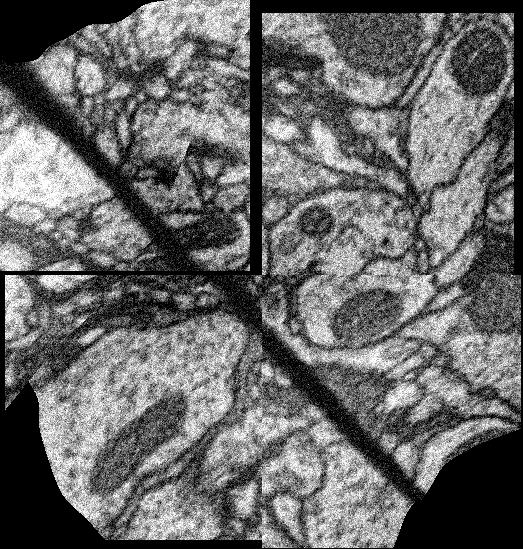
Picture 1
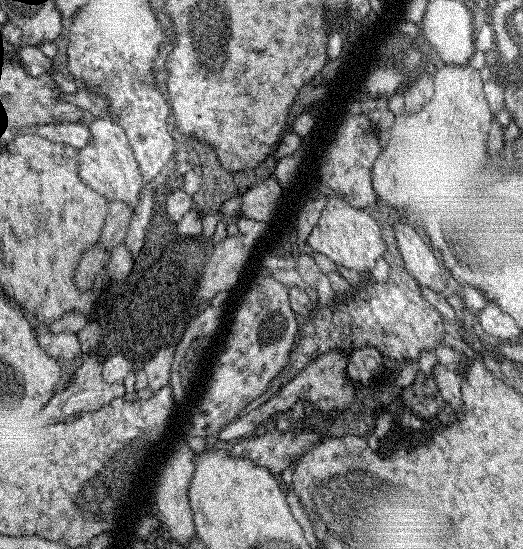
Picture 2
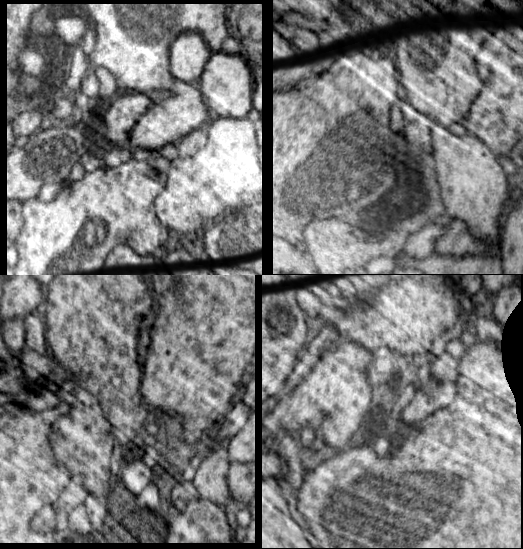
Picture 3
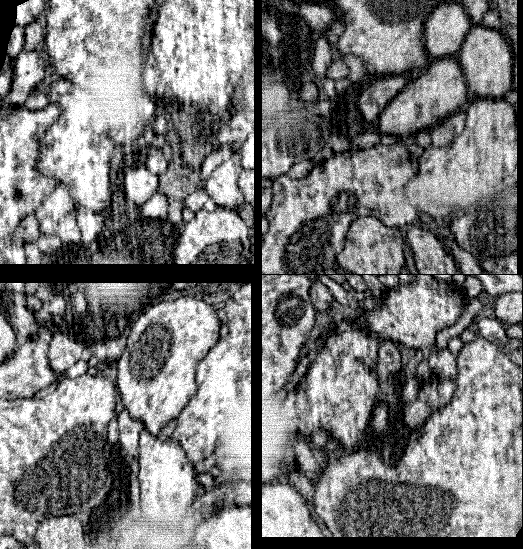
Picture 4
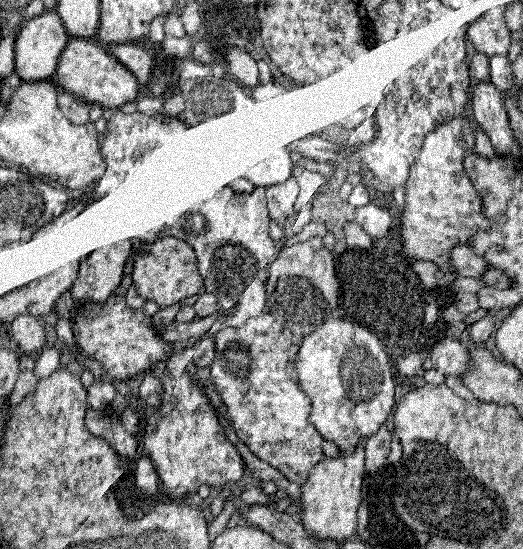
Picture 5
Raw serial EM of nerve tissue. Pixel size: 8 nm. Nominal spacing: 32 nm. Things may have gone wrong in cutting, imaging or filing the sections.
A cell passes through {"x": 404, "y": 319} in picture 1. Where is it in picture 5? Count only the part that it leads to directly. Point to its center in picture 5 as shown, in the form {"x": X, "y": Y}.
{"x": 347, "y": 373}

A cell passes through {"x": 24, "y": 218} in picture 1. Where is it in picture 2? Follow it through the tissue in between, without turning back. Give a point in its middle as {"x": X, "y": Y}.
{"x": 421, "y": 91}

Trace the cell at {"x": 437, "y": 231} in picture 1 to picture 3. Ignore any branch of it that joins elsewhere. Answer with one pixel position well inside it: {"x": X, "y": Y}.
{"x": 475, "y": 187}

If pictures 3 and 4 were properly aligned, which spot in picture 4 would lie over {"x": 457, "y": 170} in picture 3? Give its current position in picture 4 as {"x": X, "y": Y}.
{"x": 154, "y": 478}

